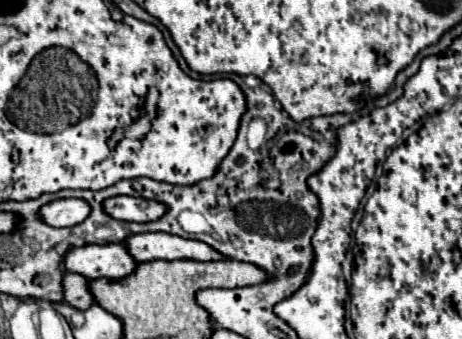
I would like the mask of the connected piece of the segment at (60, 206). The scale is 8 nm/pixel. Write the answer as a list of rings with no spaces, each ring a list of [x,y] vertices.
[[[78,198],[56,200],[56,202],[42,206],[42,210],[40,210],[44,222],[54,228],[76,226],[82,220],[86,220],[86,216],[90,216],[90,212],[92,212],[90,204],[86,200],[78,200]]]

